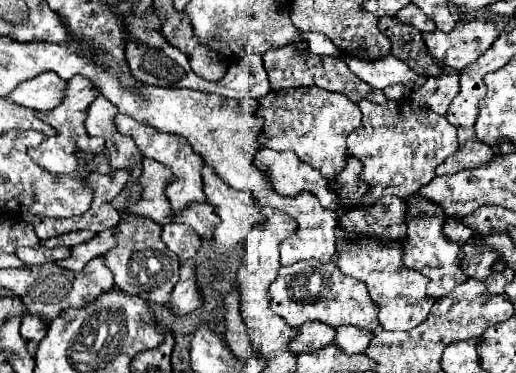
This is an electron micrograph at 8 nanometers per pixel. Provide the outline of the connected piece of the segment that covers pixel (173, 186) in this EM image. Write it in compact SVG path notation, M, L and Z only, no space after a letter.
M117 115L115 119L117 123L117 131L121 131L123 135L129 135L133 137L133 141L137 143L137 147L141 149L143 157L151 157L159 163L163 163L165 167L169 167L173 171L173 175L177 177L177 181L169 183L165 195L171 203L171 217L175 217L177 213L181 213L185 207L193 205L193 203L205 203L205 193L203 193L203 177L201 177L201 167L203 167L203 159L189 147L189 143L181 137L181 135L171 135L171 133L163 133L163 131L157 131L149 125L143 125L143 123L137 123L135 119L127 117L127 115Z

